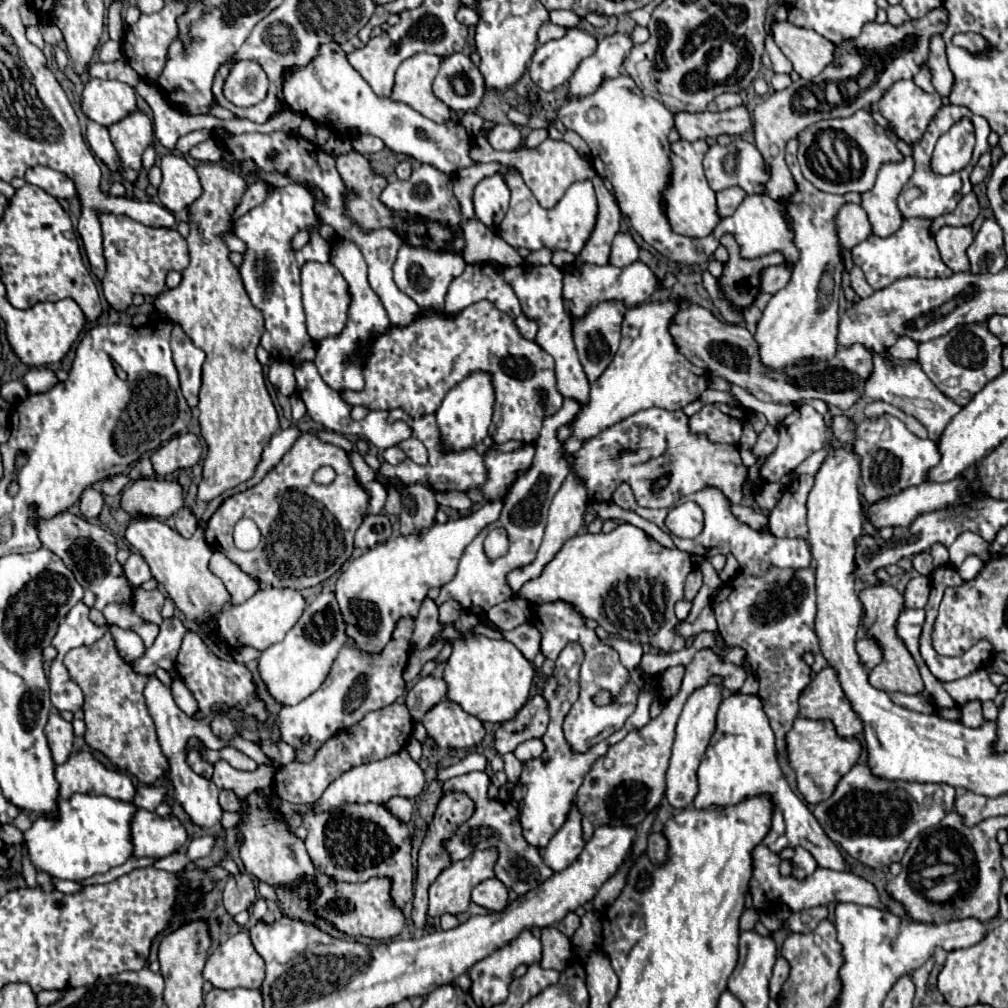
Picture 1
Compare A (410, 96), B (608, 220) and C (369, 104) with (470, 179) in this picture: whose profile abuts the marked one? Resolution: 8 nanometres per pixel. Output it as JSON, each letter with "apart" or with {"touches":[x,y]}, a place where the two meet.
{"A":"apart","B":"apart","C":{"touches":[462,168]}}

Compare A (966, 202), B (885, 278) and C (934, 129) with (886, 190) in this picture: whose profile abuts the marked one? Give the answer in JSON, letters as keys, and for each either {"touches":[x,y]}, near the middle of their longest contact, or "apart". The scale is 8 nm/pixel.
{"A":"apart","B":{"touches":[890,234]},"C":{"touches":[903,185]}}

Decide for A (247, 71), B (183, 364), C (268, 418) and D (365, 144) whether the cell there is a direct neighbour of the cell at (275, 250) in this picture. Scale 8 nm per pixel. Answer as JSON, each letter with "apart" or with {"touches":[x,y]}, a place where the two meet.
{"A":"apart","B":"apart","C":{"touches":[252,304]},"D":"apart"}

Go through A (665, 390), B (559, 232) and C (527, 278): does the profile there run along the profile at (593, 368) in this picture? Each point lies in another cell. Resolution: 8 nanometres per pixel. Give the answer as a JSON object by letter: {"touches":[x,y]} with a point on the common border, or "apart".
{"A":{"touches":[615,351]},"B":"apart","C":{"touches":[578,356]}}

